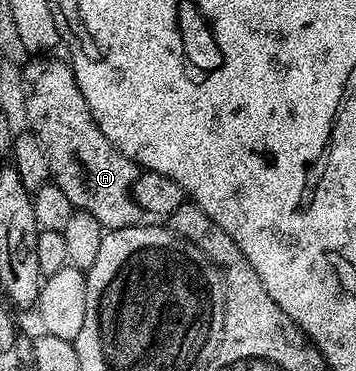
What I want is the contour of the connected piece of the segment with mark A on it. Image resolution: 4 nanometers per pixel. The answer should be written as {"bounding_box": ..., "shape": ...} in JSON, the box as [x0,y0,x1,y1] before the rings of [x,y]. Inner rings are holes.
{"bounding_box":[23,55,143,231],"shape":[[[41,55],[36,59],[29,59],[31,61],[23,65],[29,128],[43,143],[52,180],[61,188],[63,195],[71,199],[74,210],[95,215],[102,229],[108,231],[138,224],[143,217],[133,198],[133,184],[139,172],[138,166],[127,159],[127,155],[120,153],[95,123],[83,99],[83,91],[79,91],[72,64],[68,60],[56,61],[53,57],[55,56]]]}

